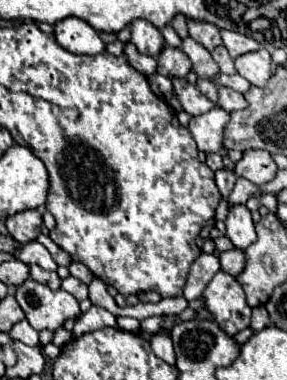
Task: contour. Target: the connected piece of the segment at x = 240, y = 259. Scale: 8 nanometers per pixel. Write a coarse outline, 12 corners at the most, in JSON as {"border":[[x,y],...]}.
{"border":[[239,248],[221,252],[221,270],[239,276],[245,268],[245,252]]}

